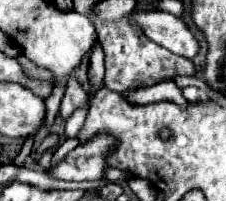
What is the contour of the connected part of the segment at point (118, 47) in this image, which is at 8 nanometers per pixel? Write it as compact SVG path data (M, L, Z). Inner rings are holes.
M127 17L115 21L115 23L101 23L97 21L95 27L99 29L99 43L103 47L105 55L105 87L117 93L123 93L127 89L135 87L149 87L159 81L171 79L173 75L193 75L193 63L189 59L183 59L179 55L173 55L171 51L155 45L139 29L127 23Z

